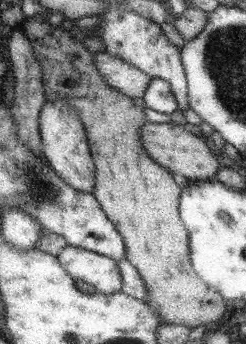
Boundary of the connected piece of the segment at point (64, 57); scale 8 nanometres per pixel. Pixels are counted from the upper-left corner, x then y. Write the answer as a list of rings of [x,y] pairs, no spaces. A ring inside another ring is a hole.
[[[41,16],[25,17],[17,27],[32,43],[37,59],[41,64],[41,76],[45,88],[45,98],[64,99],[77,110],[87,134],[89,151],[96,168],[95,183],[91,192],[100,208],[114,223],[116,230],[123,236],[125,258],[138,270],[147,287],[145,302],[154,310],[161,323],[196,328],[219,322],[227,312],[227,300],[206,284],[193,269],[190,262],[189,234],[179,217],[179,198],[182,186],[179,186],[170,171],[164,169],[148,156],[139,137],[139,128],[148,120],[144,115],[146,108],[142,98],[132,98],[107,85],[104,77],[94,66],[93,53],[77,41],[70,32],[61,26],[52,26]]]

